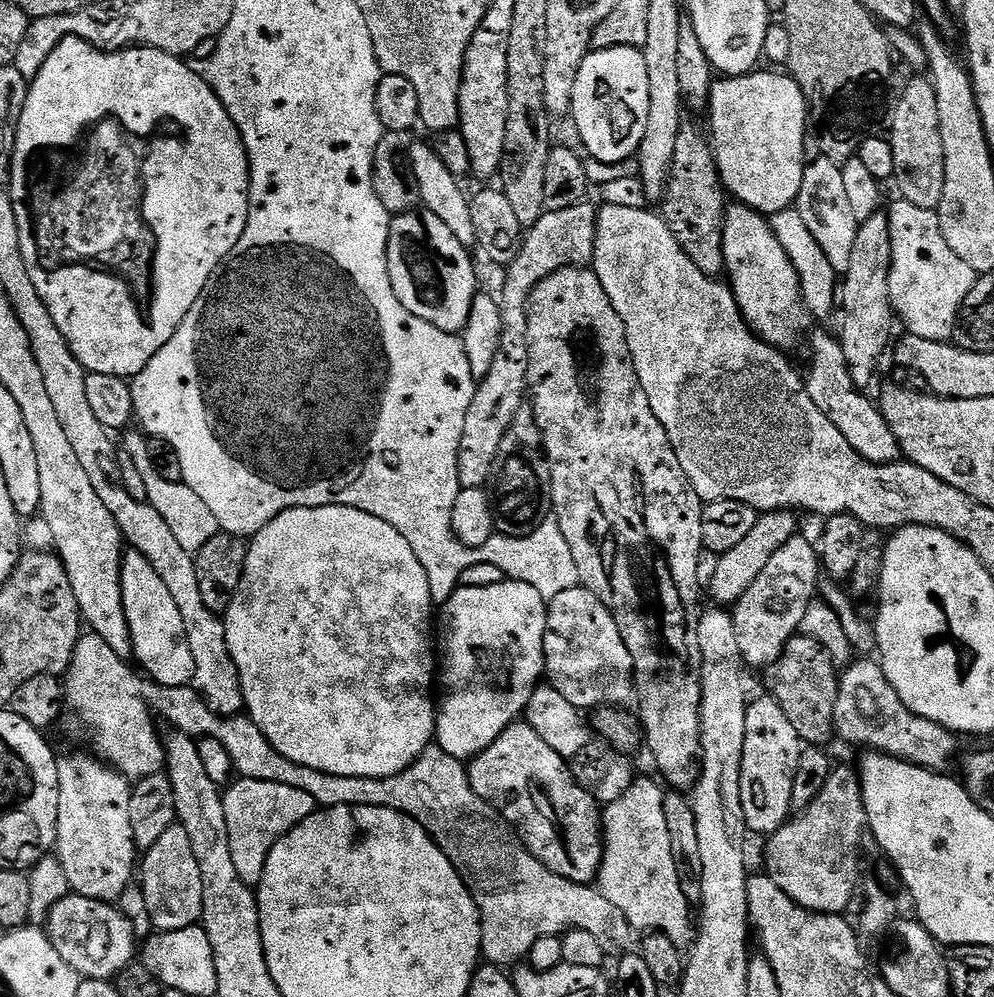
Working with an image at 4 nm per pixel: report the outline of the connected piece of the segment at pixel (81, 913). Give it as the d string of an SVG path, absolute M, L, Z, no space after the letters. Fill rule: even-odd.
M75 894L65 896L50 910L46 931L66 966L86 980L115 981L138 956L138 939L131 922L115 903L107 900Z

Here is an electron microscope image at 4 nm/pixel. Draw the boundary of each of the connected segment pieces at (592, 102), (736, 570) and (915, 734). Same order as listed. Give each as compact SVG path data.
M611 48L601 52L589 51L587 58L582 62L578 70L578 82L574 82L574 94L572 95L571 115L576 116L576 132L580 135L580 140L584 143L583 151L589 157L597 159L602 164L620 163L623 160L635 157L640 151L642 134L646 134L646 117L650 115L650 77L646 74L646 58L643 51L638 48Z
M792 510L757 515L754 530L750 530L750 534L746 534L746 538L742 538L742 542L738 542L734 550L723 553L717 559L720 561L712 572L712 596L716 599L717 605L734 606L740 601L742 594L750 590L754 578L758 578L758 574L762 574L762 570L766 567L766 562L770 562L770 558L774 558L774 554L782 550L786 542L790 542L790 538L797 536L796 516L797 513Z
M860 658L847 665L840 676L838 702L834 708L836 736L859 750L884 752L907 760L931 772L943 773L956 756L957 737L947 728L914 714L890 686L884 669L872 658Z

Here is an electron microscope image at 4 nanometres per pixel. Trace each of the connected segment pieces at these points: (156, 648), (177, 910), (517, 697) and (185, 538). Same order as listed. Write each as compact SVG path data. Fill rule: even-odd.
M125 551L124 560L120 565L122 606L126 610L126 622L130 626L132 656L135 663L143 669L147 679L159 687L185 687L192 678L194 654L190 654L190 642L182 626L182 613L178 611L174 597L170 595L170 589L166 582L162 582L162 578L158 578L158 570L154 570L154 566L150 566L150 562L146 562L146 558L140 552Z
M178 822L154 842L142 856L142 891L149 918L157 933L173 932L183 928L191 928L201 923L204 907L202 906L202 873L198 870L198 862L194 859L194 850L190 846L190 838L186 830Z
M505 578L498 586L457 587L438 612L438 707L435 743L465 762L482 754L512 724L523 717L530 694L539 688L544 671L544 635L548 605L526 582Z
M128 430L123 433L125 436L122 450L126 454L130 454L131 460L136 463L137 469L142 474L142 482L146 482L147 503L152 504L154 510L158 510L158 514L162 514L162 519L166 521L166 526L170 526L170 530L182 546L182 550L193 554L200 552L202 546L206 546L206 542L210 542L210 538L214 538L217 532L221 531L213 511L210 510L210 506L206 506L206 502L202 502L202 498L198 498L198 494L194 494L194 490L190 490L188 484L166 482L166 478L162 478L162 474L158 474L158 470L154 470L154 462L150 462L145 433L140 430L132 431Z

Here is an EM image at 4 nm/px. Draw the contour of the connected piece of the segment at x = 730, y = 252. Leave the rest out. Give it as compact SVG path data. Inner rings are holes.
M729 203L724 222L724 252L726 280L749 328L771 348L798 347L800 339L809 335L814 320L804 305L798 274L786 250L782 250L769 217L745 204Z

